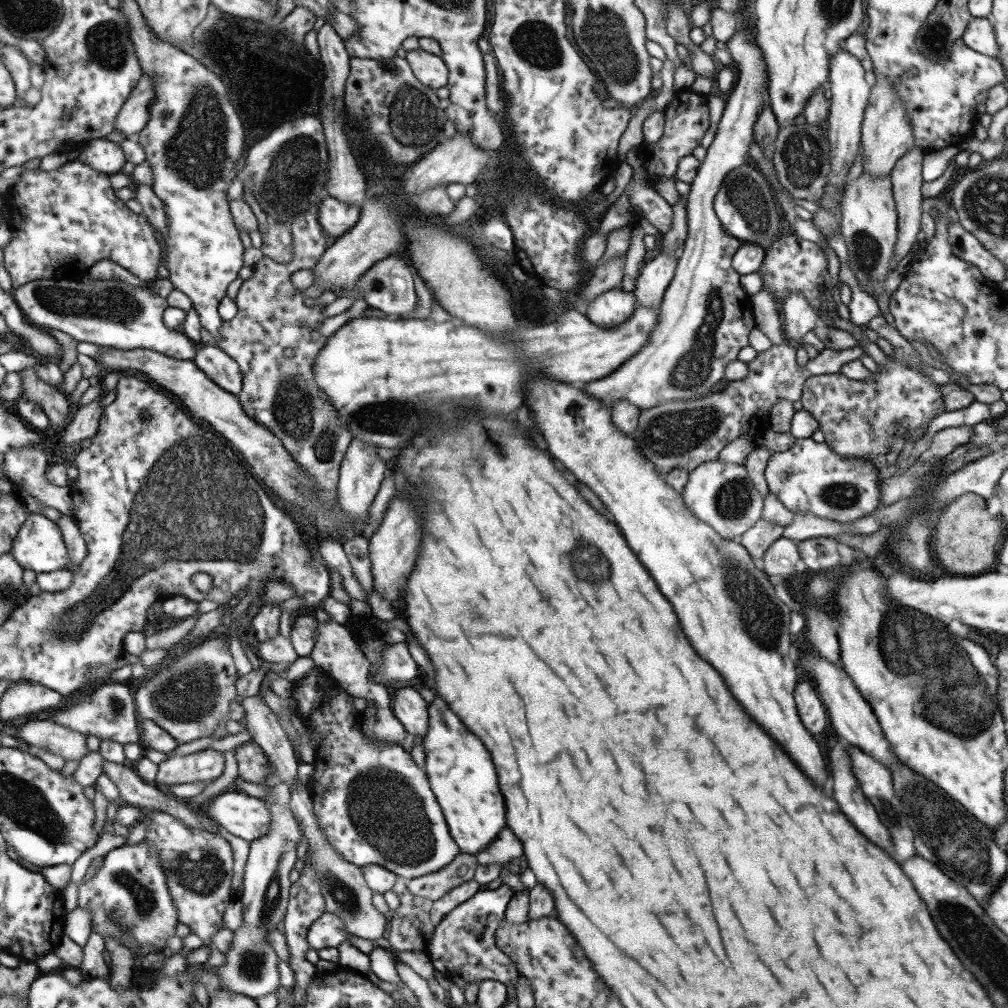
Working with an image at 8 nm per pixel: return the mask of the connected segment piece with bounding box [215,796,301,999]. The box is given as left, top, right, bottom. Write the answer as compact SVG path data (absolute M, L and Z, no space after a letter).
M269 796L261 799L271 813L272 822L265 836L259 836L249 842L242 886L236 896L236 899L241 902L243 923L232 930L233 941L229 949L223 953L225 961L215 968L219 988L227 992L237 992L252 999L276 992L280 986L279 973L277 973L279 958L266 936L271 932L271 928L275 930L277 924L284 918L291 883L288 874L295 864L297 856L295 848L301 837L298 824L293 819L289 807L274 803Z

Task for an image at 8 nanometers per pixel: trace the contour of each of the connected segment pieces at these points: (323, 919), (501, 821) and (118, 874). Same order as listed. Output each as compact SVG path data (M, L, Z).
M325 911L309 925L305 940L309 948L321 950L321 948L335 948L340 942L346 940L348 934L343 920Z
M435 696L431 704L427 703L427 734L423 738L423 752L425 752L425 772L431 786L431 792L435 794L435 800L441 806L441 812L445 816L447 829L461 853L477 854L485 850L485 846L497 838L499 830L505 828L505 804L503 796L497 788L497 774L493 770L489 752L483 748L483 744L457 720L457 716L445 706L445 702Z
M145 840L109 850L102 857L99 870L89 880L77 885L77 907L91 911L91 931L97 931L101 938L111 935L117 943L124 945L122 934L126 934L132 937L136 946L150 945L154 952L167 947L166 940L174 934L179 920L167 890L163 868L159 866L159 856Z

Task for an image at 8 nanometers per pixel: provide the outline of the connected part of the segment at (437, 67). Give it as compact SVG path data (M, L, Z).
M417 47L415 50L407 51L404 59L413 77L421 86L431 89L446 86L448 70L440 56L435 56Z

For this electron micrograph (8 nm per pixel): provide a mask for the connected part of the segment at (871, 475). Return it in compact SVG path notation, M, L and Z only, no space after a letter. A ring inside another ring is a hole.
M799 438L782 453L772 453L764 466L764 482L787 510L809 512L813 516L851 522L861 518L879 506L877 471L872 463L860 459L841 458L824 442L817 443L811 438Z

